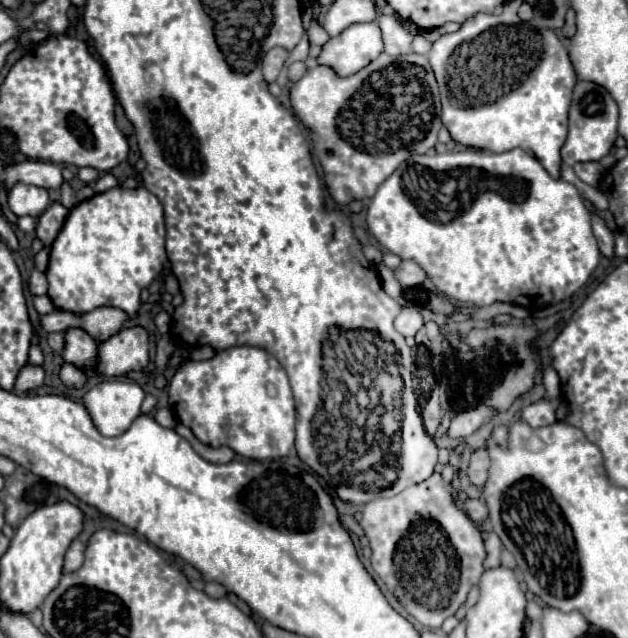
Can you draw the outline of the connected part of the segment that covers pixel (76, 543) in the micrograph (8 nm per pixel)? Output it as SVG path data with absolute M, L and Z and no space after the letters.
M73 539L73 543L69 545L69 549L65 553L63 571L75 571L77 567L81 567L81 563L83 563L83 551L85 551L85 545L79 539Z

